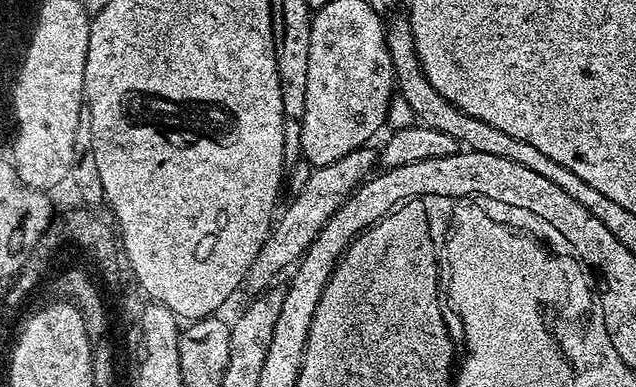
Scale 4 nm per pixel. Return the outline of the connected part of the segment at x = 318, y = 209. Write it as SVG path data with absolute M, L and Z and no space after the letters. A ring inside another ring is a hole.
M375 148L350 149L346 155L334 159L334 163L317 165L312 174L304 181L304 186L296 193L296 198L275 218L266 243L262 243L262 251L258 251L258 259L250 267L246 278L247 288L263 291L277 280L276 277L284 268L295 266L304 252L314 243L318 231L326 227L326 219L342 207L355 189L360 188L369 177L373 176L378 165L378 153ZM281 216L281 217L280 217ZM288 265L288 266L287 266ZM276 277L276 278L275 278Z

